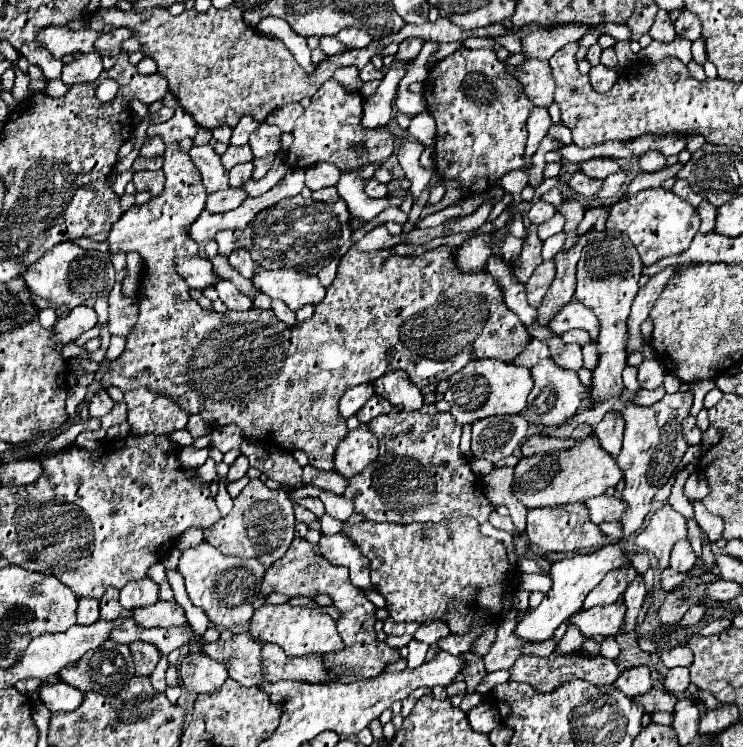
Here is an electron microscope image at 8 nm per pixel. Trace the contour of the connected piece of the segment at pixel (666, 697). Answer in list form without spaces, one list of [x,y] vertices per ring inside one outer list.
[[[650,689],[650,693],[644,693],[642,697],[634,697],[634,701],[638,701],[638,705],[642,705],[646,713],[656,713],[656,711],[668,711],[670,713],[670,709],[674,709],[678,699],[666,691]]]

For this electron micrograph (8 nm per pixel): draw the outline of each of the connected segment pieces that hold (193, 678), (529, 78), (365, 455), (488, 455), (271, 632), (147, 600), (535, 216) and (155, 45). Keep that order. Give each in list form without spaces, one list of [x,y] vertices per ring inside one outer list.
[[[190,653],[178,667],[180,679],[188,691],[214,693],[228,679],[228,669],[204,653]]]
[[[526,59],[524,63],[520,63],[516,67],[514,79],[524,87],[526,97],[536,105],[536,107],[550,107],[554,103],[554,77],[552,77],[552,69],[548,61],[540,61],[540,59]]]
[[[360,423],[354,431],[348,431],[344,441],[336,449],[334,471],[344,477],[354,477],[378,457],[378,439],[370,433],[366,423]]]
[[[522,415],[486,417],[472,423],[472,453],[478,459],[500,461],[524,441],[528,421]]]
[[[290,603],[284,605],[262,605],[252,621],[250,621],[250,635],[262,643],[280,645],[286,655],[298,657],[308,653],[332,653],[344,647],[344,641],[336,629],[336,621],[318,605],[314,607],[294,607]]]
[[[144,577],[138,581],[130,581],[120,591],[120,605],[124,609],[136,609],[136,607],[148,607],[158,601],[158,583]]]
[[[536,201],[536,203],[532,203],[532,207],[530,207],[530,221],[532,221],[534,225],[540,225],[540,223],[548,221],[554,213],[556,213],[556,207],[554,207],[554,205],[550,205],[550,203],[546,203],[546,201]]]
[[[230,5],[226,9],[210,7],[206,13],[190,9],[180,13],[178,17],[170,15],[168,9],[164,7],[152,7],[142,13],[134,11],[124,13],[114,7],[108,11],[100,9],[98,13],[102,15],[104,23],[124,25],[132,29],[134,37],[144,45],[142,47],[144,55],[152,57],[158,63],[158,73],[168,79],[168,87],[174,93],[174,97],[202,129],[216,129],[220,125],[228,125],[234,129],[240,117],[244,115],[250,115],[256,121],[264,123],[274,109],[286,103],[302,101],[304,97],[312,97],[324,85],[326,79],[332,79],[336,69],[346,65],[362,69],[374,55],[380,55],[384,47],[388,47],[394,41],[420,37],[438,43],[462,43],[464,39],[472,36],[490,37],[496,40],[504,35],[514,35],[522,39],[524,35],[536,31],[534,25],[514,31],[500,23],[473,30],[462,29],[440,17],[434,23],[426,21],[422,25],[404,25],[398,33],[392,33],[390,37],[374,39],[366,49],[354,49],[342,55],[328,57],[326,61],[318,63],[312,73],[306,73],[280,39],[270,39],[258,33],[254,27],[246,25],[236,5]]]

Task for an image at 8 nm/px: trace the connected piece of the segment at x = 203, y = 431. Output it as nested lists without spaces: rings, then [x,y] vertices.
[[[190,415],[190,421],[188,421],[188,425],[186,425],[186,431],[188,431],[194,439],[198,439],[198,437],[202,437],[202,435],[208,435],[208,433],[210,433],[210,427],[202,421],[200,415]]]

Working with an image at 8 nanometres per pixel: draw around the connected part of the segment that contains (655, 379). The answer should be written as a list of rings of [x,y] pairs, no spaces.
[[[658,359],[644,361],[638,367],[638,383],[644,389],[656,389],[658,385],[662,385],[664,375],[666,375],[666,367],[662,367]]]

